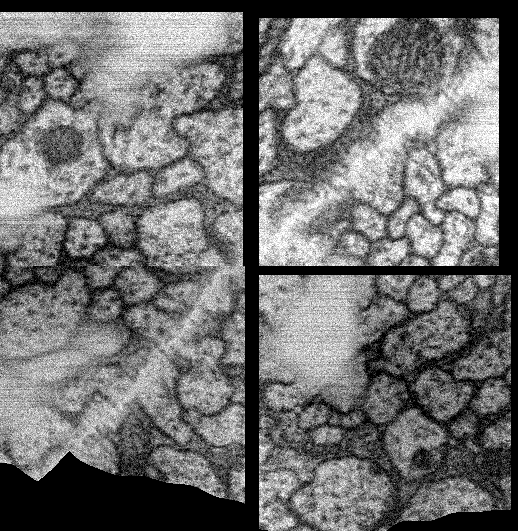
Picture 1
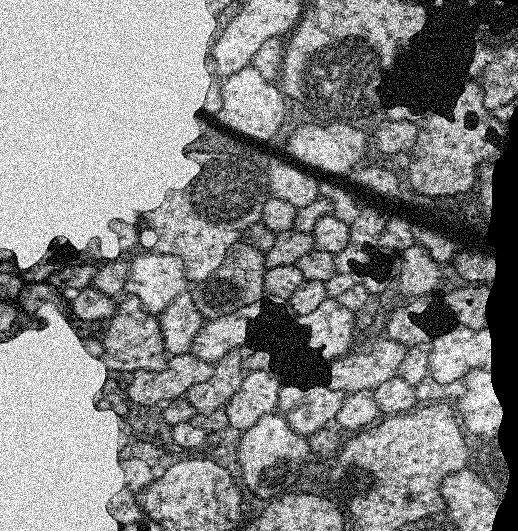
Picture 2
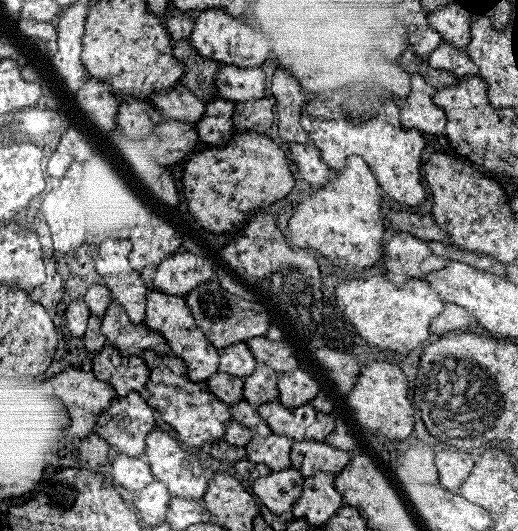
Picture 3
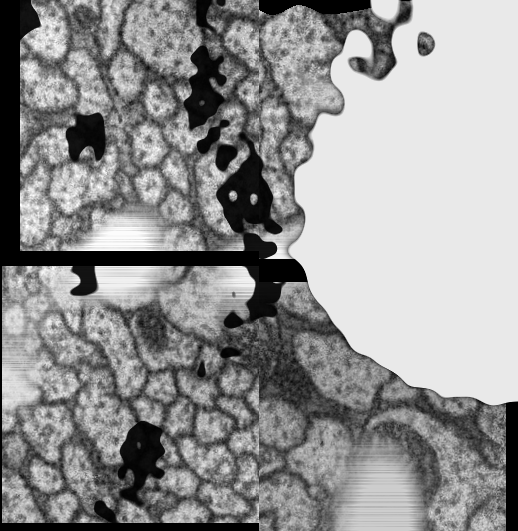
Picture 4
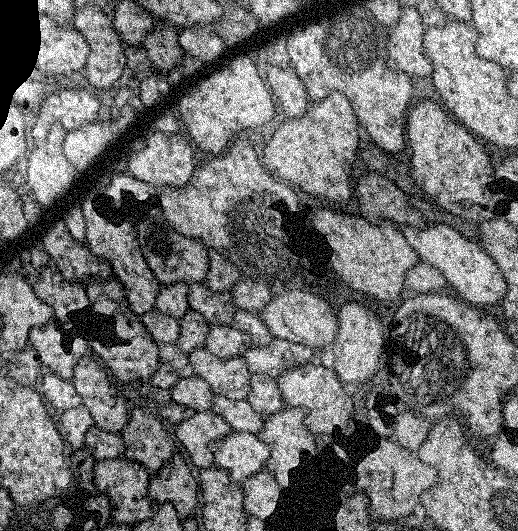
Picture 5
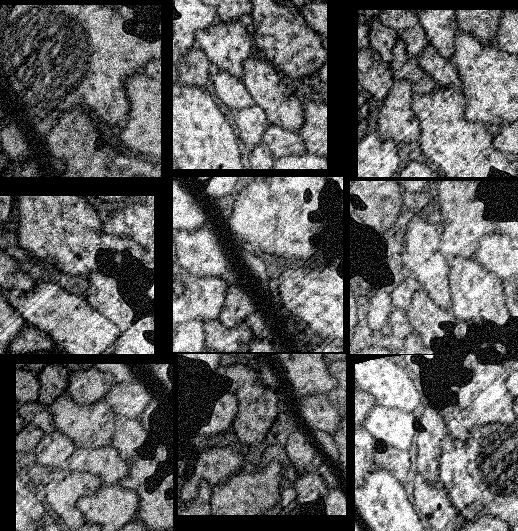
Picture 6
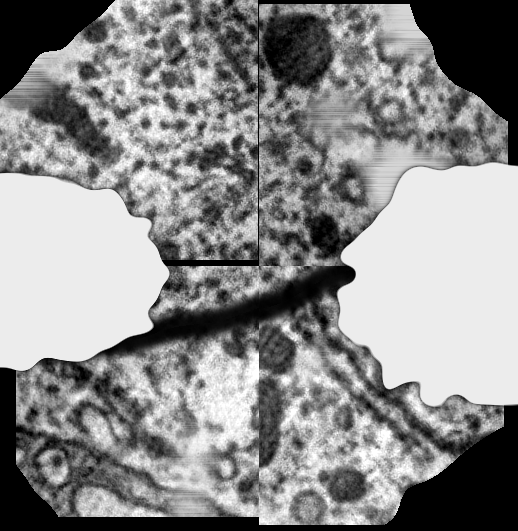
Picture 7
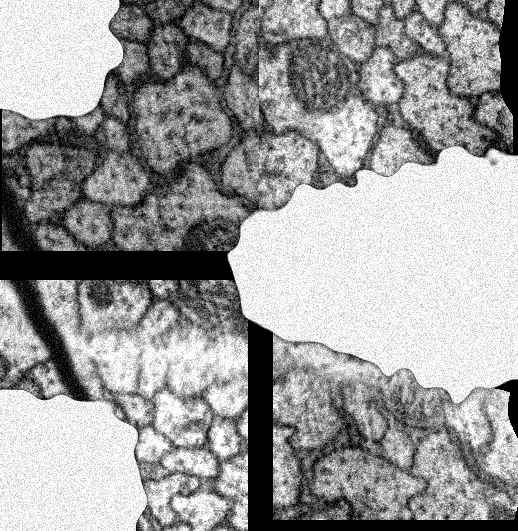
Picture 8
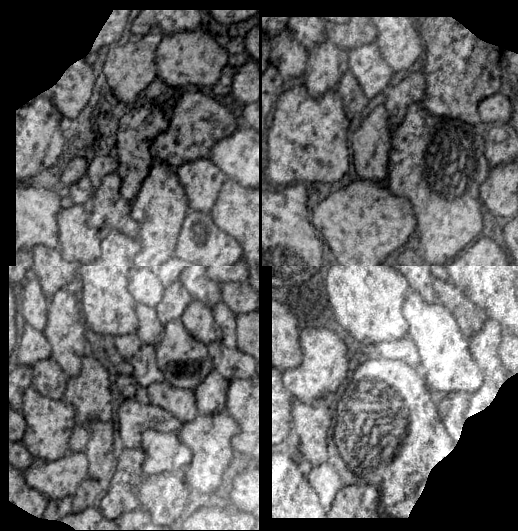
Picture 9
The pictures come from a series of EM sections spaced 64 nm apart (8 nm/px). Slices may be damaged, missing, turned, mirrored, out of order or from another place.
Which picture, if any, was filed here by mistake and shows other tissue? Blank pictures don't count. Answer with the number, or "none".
7

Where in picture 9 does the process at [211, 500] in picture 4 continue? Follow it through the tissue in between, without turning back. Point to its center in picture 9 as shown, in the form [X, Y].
[180, 404]

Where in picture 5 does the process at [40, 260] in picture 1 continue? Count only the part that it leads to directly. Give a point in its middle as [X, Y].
[273, 6]

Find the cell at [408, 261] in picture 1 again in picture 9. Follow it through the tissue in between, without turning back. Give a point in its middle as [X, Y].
[176, 301]

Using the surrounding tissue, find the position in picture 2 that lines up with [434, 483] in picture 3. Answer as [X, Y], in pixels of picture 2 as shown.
[412, 128]

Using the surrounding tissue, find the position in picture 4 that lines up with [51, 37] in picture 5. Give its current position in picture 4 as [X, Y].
[41, 71]

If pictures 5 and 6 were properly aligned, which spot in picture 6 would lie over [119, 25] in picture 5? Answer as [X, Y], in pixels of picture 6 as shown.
[268, 388]

